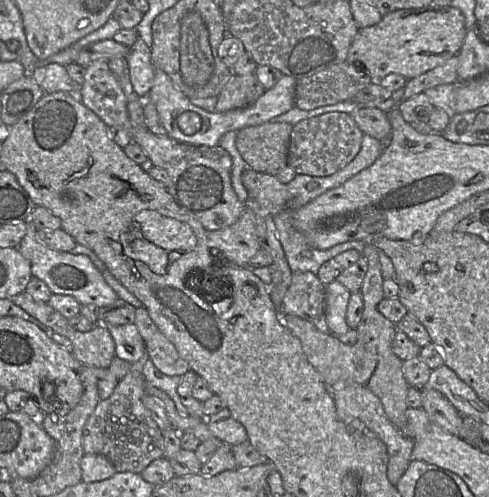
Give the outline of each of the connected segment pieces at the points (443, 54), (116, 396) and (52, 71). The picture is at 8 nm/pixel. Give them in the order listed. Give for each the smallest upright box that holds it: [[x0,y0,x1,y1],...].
[[347,5,466,81],[82,367,165,474],[30,63,80,95]]

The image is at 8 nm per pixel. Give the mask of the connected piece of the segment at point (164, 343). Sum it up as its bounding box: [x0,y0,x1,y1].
[134,307,190,376]

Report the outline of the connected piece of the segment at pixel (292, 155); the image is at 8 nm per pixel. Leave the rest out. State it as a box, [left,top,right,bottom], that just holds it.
[287,112,364,176]

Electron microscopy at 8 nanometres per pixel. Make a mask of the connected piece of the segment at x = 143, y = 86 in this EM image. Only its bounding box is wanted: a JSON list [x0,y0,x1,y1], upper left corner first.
[125,38,156,97]

